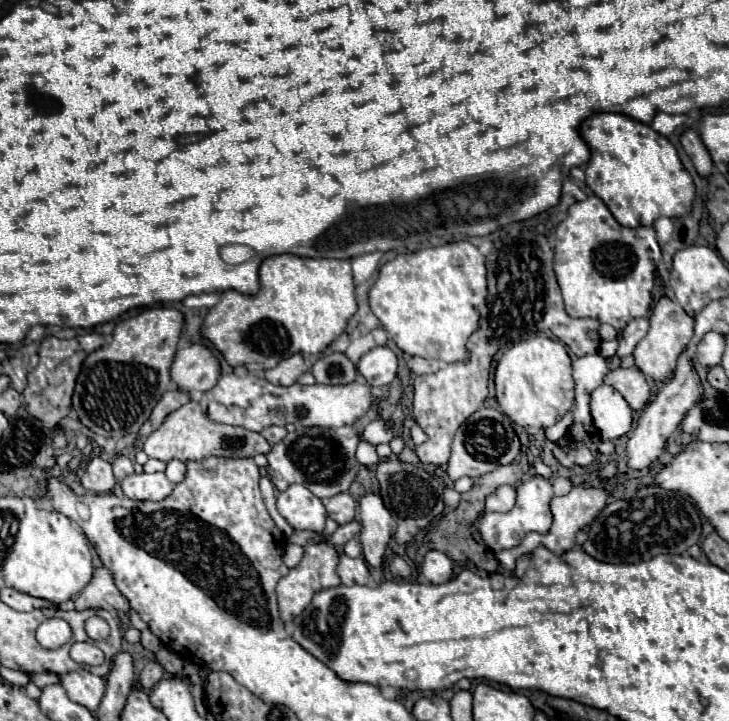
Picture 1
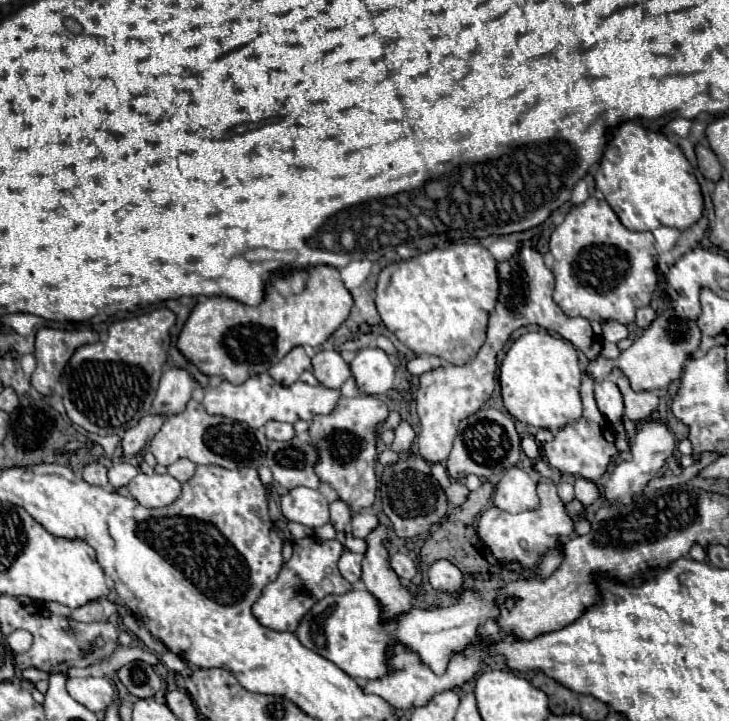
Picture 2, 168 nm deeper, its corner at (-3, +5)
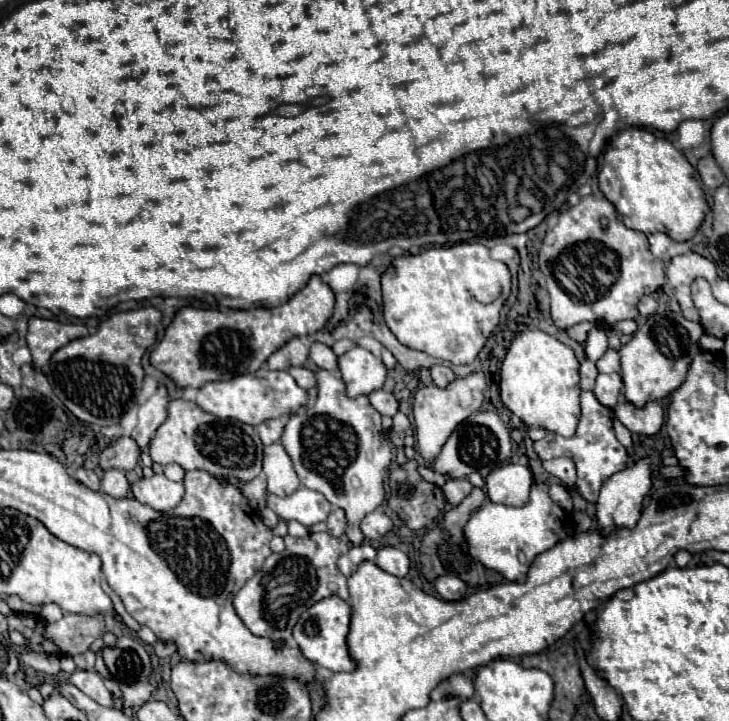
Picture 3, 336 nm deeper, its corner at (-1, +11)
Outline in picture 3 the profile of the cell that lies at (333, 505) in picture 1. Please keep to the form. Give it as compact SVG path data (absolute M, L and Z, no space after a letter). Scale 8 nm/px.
M334 509L330 515L328 515L328 533L332 537L342 537L344 535L344 529L346 529L346 517L344 517L344 511L342 509Z

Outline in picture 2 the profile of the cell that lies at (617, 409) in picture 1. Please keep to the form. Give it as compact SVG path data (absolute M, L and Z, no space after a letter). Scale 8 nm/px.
M600 381L596 383L596 405L600 413L616 427L622 423L624 417L624 401L622 393L612 381Z

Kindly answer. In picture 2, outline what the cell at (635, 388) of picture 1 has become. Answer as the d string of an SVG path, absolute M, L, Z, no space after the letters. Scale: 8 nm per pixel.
M624 375L616 381L616 385L624 395L624 407L626 407L624 411L628 419L642 421L642 419L648 419L656 411L658 395L654 391L634 391L630 387L630 381Z

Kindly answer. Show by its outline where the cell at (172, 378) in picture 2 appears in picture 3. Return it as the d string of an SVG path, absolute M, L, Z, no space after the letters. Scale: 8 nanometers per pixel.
M158 387L156 393L138 409L138 423L132 429L132 439L140 449L146 449L156 429L166 419L166 407L168 407L168 395L164 387Z

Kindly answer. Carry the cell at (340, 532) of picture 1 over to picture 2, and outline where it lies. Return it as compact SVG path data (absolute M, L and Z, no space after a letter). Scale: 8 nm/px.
M356 513L352 517L352 525L350 525L350 531L354 537L366 537L374 527L378 525L378 517L372 515L372 513Z

